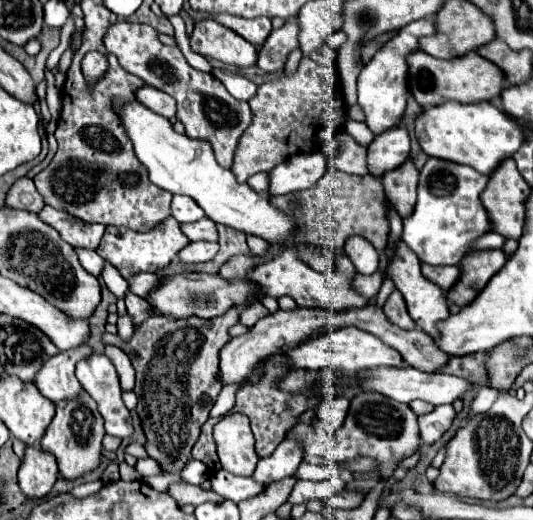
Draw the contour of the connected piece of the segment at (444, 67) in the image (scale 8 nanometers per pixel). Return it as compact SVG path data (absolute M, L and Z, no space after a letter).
M417 50L413 56L407 58L407 62L409 62L409 90L425 110L431 106L441 106L449 100L461 104L495 100L501 96L503 88L507 86L505 72L501 72L497 64L481 58L477 52L469 52L463 58L437 60L425 54L423 50Z

